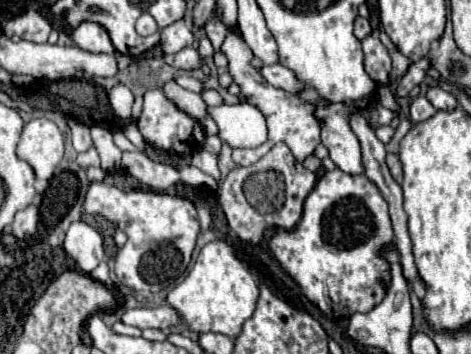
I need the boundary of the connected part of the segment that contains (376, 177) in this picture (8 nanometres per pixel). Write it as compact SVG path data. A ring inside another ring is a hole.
M352 113L350 115L350 127L352 131L356 133L358 141L360 141L360 147L362 147L362 165L364 165L364 175L380 189L382 197L386 199L388 207L390 207L390 217L392 217L392 225L394 225L394 243L398 245L398 251L400 251L400 261L402 261L402 269L404 269L404 277L410 281L410 279L418 279L418 273L416 273L416 267L414 267L414 257L412 257L412 243L410 243L410 237L408 237L408 227L406 227L406 213L402 209L402 187L394 181L388 165L386 165L386 149L384 149L384 143L374 135L372 127L366 123L366 119L360 115L360 113Z

